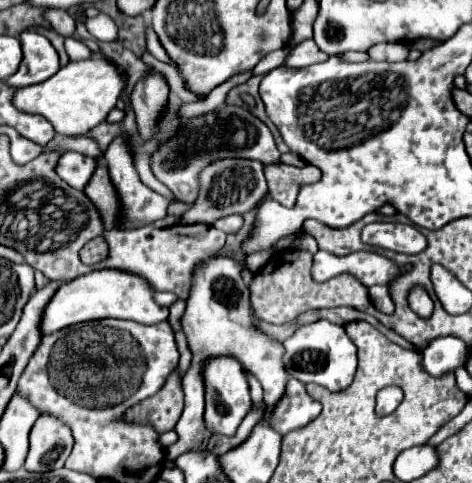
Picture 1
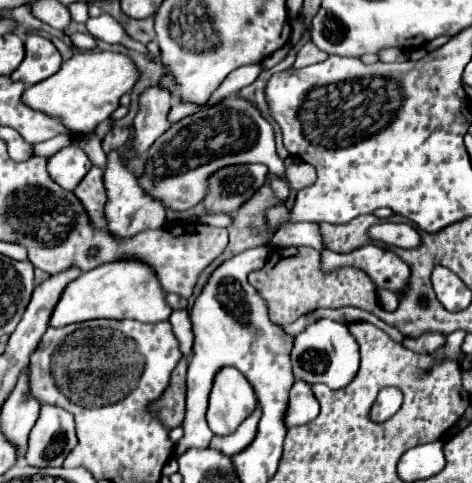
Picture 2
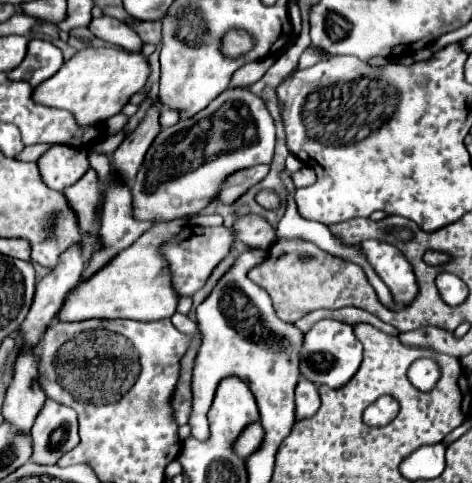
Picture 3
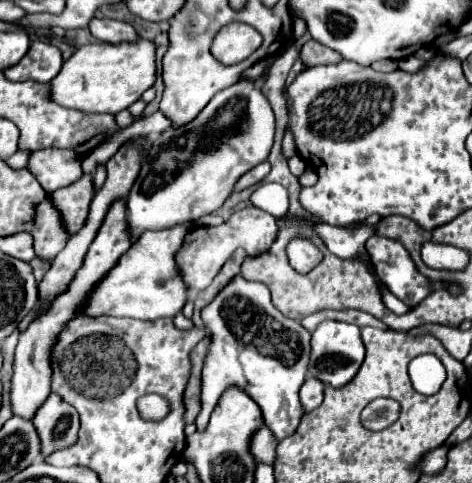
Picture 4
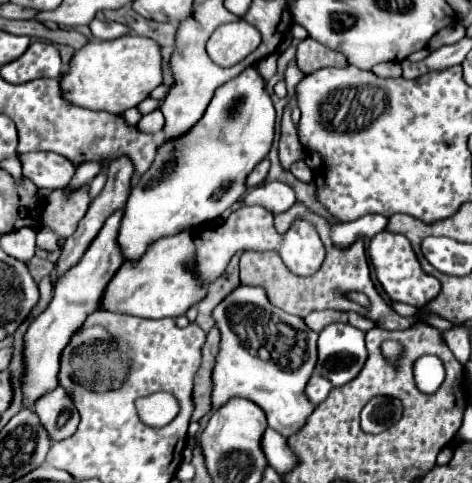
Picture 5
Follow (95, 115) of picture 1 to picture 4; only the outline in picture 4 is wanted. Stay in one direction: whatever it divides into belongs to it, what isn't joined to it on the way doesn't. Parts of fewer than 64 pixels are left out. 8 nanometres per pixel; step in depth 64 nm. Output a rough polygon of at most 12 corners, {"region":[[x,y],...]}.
{"region":[[86,44],[50,100],[118,114],[156,80],[156,44]]}

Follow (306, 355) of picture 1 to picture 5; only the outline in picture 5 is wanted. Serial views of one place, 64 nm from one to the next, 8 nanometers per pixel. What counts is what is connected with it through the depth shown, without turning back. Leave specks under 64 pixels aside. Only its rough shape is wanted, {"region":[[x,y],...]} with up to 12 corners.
{"region":[[328,324],[314,372],[344,386],[366,362],[364,332]]}

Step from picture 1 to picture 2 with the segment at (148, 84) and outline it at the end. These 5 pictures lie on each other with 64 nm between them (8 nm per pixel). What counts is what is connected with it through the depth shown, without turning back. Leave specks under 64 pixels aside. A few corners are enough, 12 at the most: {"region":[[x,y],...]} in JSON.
{"region":[[148,86],[138,98],[134,148],[144,154],[172,124],[170,92]]}

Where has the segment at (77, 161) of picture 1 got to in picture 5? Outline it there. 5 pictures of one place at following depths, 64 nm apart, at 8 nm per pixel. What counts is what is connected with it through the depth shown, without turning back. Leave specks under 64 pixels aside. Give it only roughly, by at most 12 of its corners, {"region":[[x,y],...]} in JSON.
{"region":[[56,152],[18,154],[38,188],[66,188],[76,166]]}

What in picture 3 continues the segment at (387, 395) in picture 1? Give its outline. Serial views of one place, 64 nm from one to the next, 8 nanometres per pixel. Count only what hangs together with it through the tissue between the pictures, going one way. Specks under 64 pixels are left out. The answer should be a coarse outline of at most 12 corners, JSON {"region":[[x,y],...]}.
{"region":[[380,396],[366,408],[368,426],[384,426],[398,414],[394,396]]}

